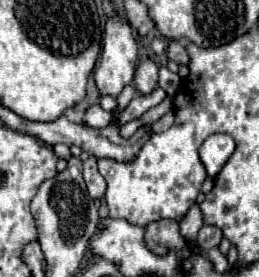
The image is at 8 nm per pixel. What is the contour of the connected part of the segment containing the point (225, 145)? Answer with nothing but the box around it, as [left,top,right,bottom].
[200,135,234,177]

